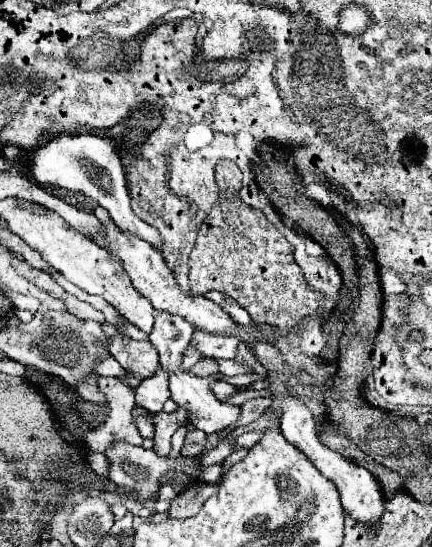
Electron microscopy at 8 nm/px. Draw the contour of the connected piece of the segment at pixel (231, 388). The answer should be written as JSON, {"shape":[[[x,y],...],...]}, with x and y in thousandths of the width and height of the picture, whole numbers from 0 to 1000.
{"shape":[[[498,697],[493,700],[493,718],[498,718],[502,729],[512,729],[516,737],[525,737],[530,726],[539,726],[549,718],[549,707],[544,704],[530,704],[521,697]]]}

